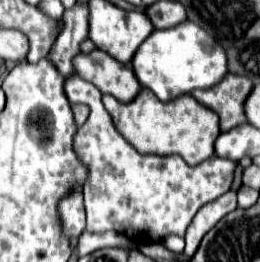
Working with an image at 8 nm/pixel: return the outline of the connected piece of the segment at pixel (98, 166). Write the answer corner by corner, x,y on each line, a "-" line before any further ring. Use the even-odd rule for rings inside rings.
69,83
65,85
65,93
71,103
85,103
91,109
89,119
75,135
75,151
89,169
89,179
83,187
85,230
89,233
119,231
129,239
135,239
139,245
157,243
167,233
183,237
195,213
205,203
215,201
231,189
237,163
213,155
211,159
191,167
179,155
141,155
113,127
111,117
101,103
99,89
89,85
89,91
91,99
95,97
95,101
85,97
89,95
85,85
81,85
81,91
73,91

